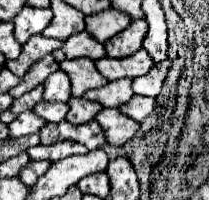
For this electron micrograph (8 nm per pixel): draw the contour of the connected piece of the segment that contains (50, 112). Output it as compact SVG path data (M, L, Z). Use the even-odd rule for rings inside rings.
M41 100L33 110L35 110L37 116L41 116L47 122L63 122L67 112L69 112L69 106L63 104L63 102L45 102L45 100Z

